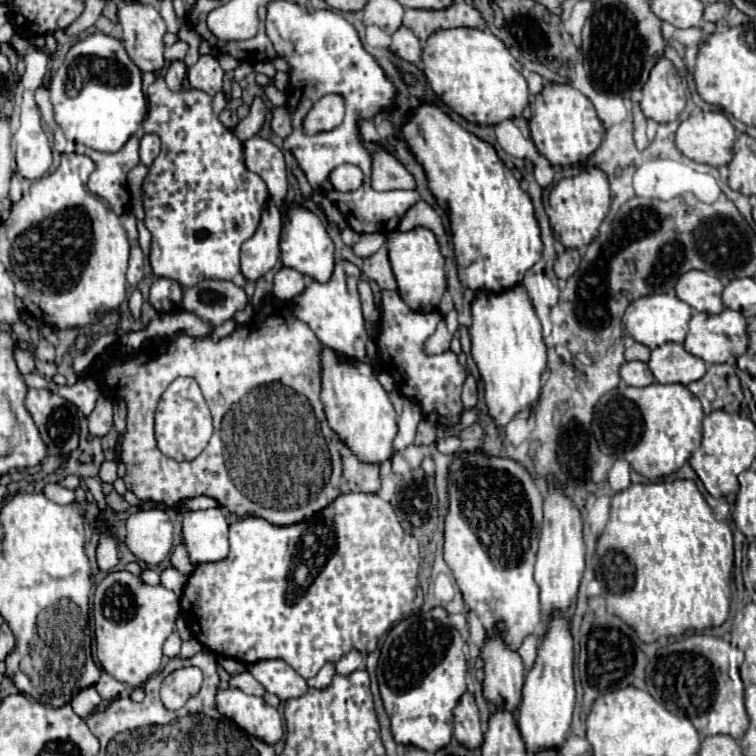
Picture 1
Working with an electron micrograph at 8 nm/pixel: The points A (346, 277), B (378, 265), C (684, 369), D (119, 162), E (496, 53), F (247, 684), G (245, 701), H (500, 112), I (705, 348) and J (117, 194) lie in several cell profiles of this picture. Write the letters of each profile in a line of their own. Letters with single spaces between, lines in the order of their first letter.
A
B
C
D J
E H
F
G
I

